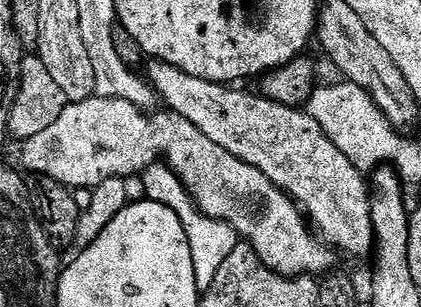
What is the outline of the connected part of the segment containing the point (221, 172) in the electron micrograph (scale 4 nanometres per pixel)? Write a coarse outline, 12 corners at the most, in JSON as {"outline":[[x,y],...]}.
{"outline":[[70,103],[22,169],[72,188],[163,159],[268,270],[336,255],[257,168],[170,112]]}

